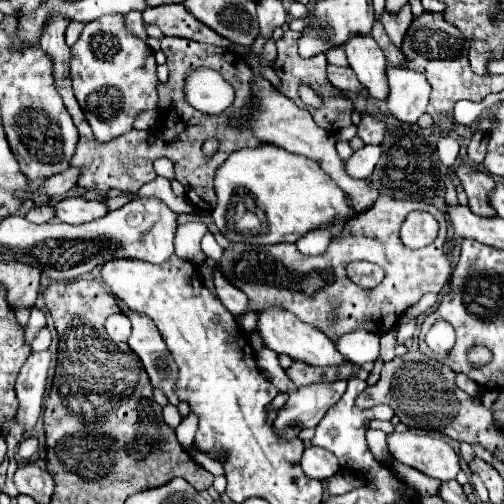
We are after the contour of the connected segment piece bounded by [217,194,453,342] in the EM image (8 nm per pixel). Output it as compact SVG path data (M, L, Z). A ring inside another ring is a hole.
M385 194L377 202L347 222L347 226L331 240L329 248L321 256L305 256L297 252L295 244L275 246L253 246L253 244L229 244L217 262L219 272L249 298L253 312L267 308L283 308L293 312L301 322L319 328L333 342L351 330L363 328L375 334L393 330L395 322L405 314L407 308L417 304L423 294L439 294L443 284L449 280L453 268L445 250L447 222L445 214L429 204L393 200ZM413 210L425 210L439 222L439 236L425 248L411 250L399 238L399 228L405 216ZM353 260L367 260L381 264L385 270L383 282L373 288L355 286L345 276L345 264Z

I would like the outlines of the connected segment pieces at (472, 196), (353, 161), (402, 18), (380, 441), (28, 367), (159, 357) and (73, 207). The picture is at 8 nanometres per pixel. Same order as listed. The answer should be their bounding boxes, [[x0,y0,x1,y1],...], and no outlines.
[[455,166,497,218],[345,144,383,178],[379,4,413,48],[367,430,391,462],[15,350,51,434],[125,310,179,406],[55,198,109,224]]

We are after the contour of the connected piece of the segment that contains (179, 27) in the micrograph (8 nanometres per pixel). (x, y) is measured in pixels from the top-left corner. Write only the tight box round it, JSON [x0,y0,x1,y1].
[143,4,229,48]

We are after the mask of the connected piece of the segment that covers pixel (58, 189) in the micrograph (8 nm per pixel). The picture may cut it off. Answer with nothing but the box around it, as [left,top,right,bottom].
[37,168,79,198]

